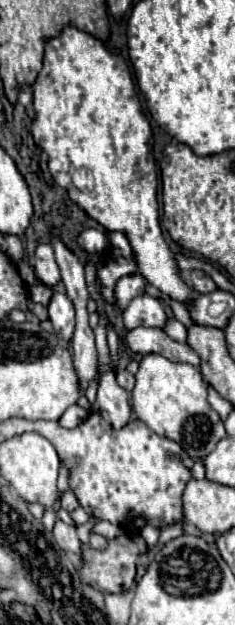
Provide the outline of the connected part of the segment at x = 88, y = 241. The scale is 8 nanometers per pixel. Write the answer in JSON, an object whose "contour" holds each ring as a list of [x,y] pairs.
{"contour":[[[86,229],[78,237],[78,243],[86,253],[102,253],[106,249],[106,235],[98,229]]]}

